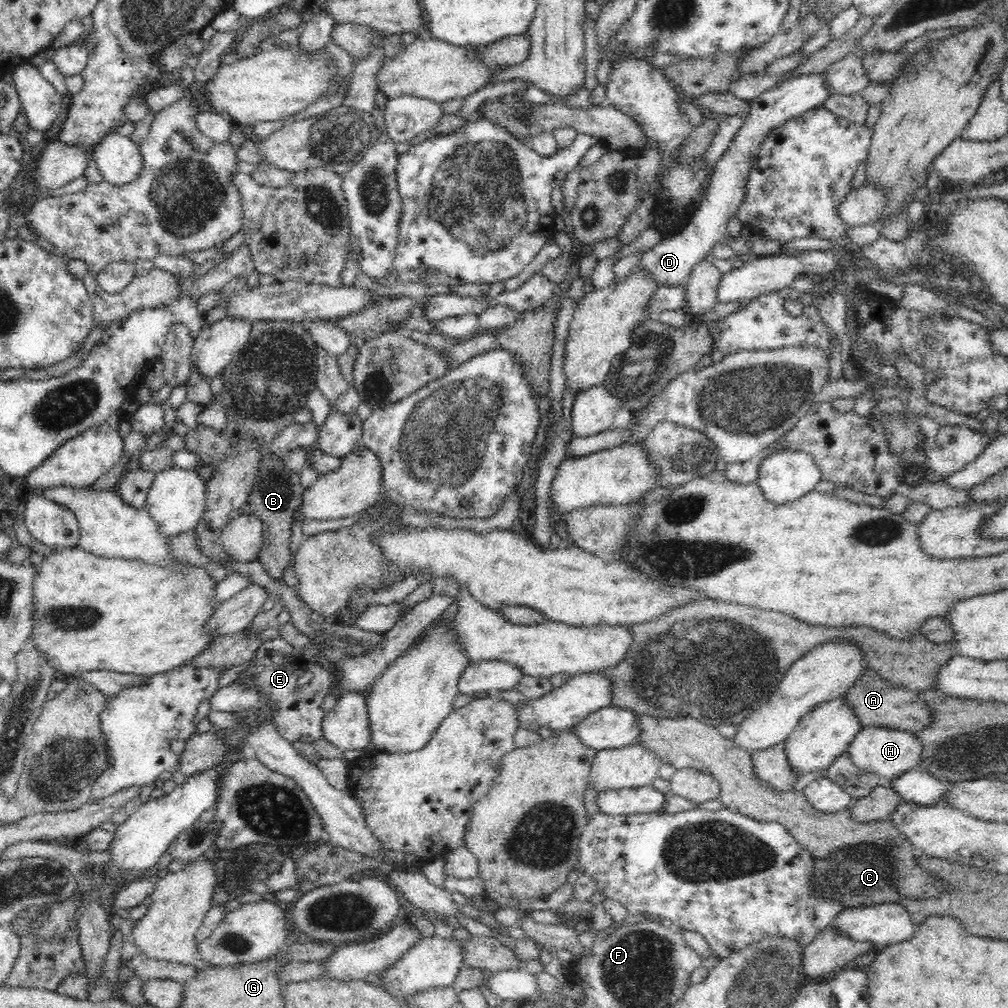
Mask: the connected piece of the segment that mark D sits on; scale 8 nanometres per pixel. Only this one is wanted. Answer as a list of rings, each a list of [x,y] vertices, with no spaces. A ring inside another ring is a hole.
[[[826,72],[794,77],[749,102],[750,114],[715,166],[709,182],[710,190],[698,210],[684,224],[680,232],[675,232],[667,239],[663,238],[654,245],[654,248],[645,251],[637,262],[639,268],[647,270],[653,276],[658,286],[685,285],[696,264],[704,261],[711,254],[712,248],[727,238],[728,222],[744,203],[748,174],[752,168],[752,160],[760,150],[760,144],[772,130],[786,125],[786,122],[805,114],[807,110],[822,106],[830,98],[824,74]]]

